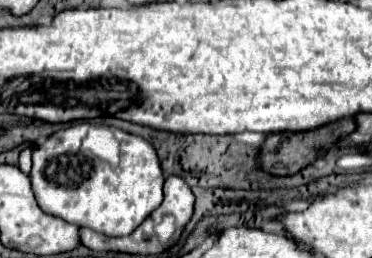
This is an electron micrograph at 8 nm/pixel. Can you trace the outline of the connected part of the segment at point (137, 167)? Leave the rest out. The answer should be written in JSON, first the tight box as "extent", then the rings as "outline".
{"extent":[30,125,164,237],"outline":[[[76,125],[72,127],[72,131],[68,127],[48,137],[32,153],[34,165],[30,181],[38,205],[42,207],[42,211],[54,217],[60,217],[78,227],[94,229],[108,237],[130,235],[162,203],[164,175],[158,155],[146,139],[114,129],[114,137],[120,143],[120,161],[118,165],[100,163],[96,159],[88,159],[90,155],[86,153],[78,153],[82,137],[84,125]]]}

